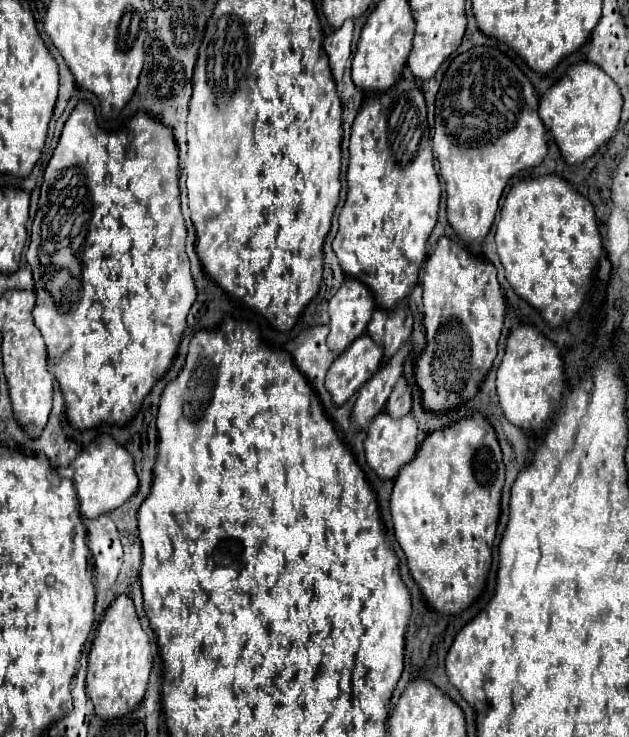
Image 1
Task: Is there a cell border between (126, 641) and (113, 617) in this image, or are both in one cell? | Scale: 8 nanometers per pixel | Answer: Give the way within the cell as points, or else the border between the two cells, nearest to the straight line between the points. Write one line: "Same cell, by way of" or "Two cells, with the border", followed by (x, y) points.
Same cell, by way of (123, 627)

